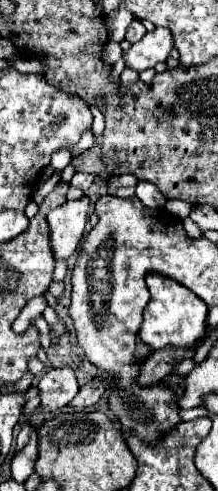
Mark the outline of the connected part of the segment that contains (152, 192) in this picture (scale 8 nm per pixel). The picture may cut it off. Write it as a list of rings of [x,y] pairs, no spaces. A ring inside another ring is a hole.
[[[141,181],[137,185],[137,197],[141,199],[141,203],[145,203],[145,207],[165,207],[167,199],[163,197],[163,193],[147,181]]]

